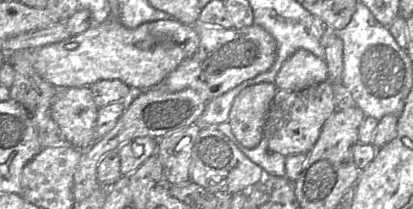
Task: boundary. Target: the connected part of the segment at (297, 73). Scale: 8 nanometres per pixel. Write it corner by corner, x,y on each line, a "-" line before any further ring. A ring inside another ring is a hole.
305,49
297,50
282,65
275,78
279,90
296,91
329,79
327,64

